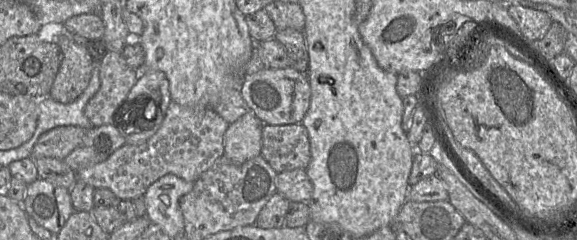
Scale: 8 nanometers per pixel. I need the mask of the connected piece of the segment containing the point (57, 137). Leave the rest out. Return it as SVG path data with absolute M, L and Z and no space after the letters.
M73 125L55 127L38 138L30 158L51 157L63 160L82 143L86 133L86 129Z

